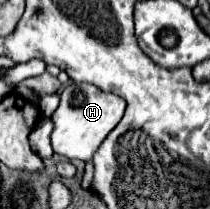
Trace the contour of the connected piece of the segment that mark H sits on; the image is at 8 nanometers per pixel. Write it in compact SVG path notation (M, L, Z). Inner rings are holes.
M68 84L60 94L60 106L52 114L54 132L52 132L52 148L56 154L62 154L70 160L92 160L94 152L106 140L106 136L116 128L122 120L126 102L116 94L102 92L94 84Z

